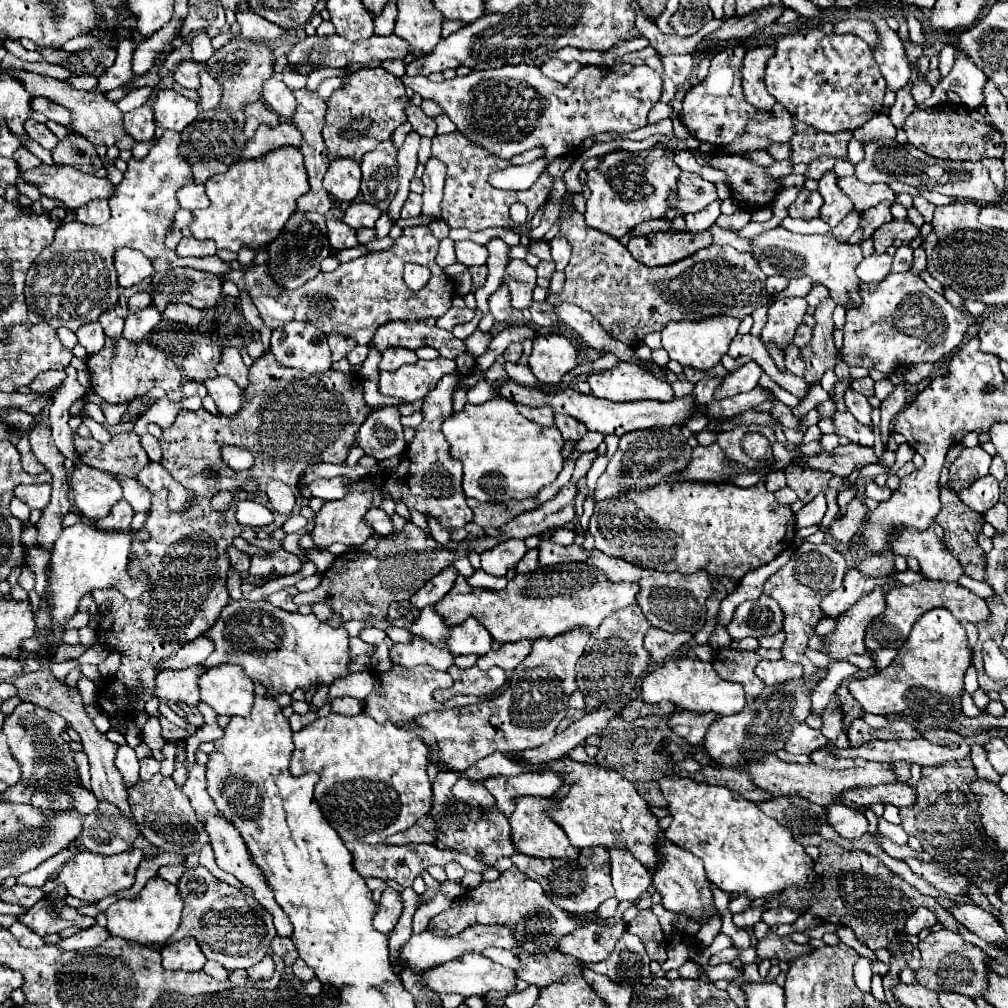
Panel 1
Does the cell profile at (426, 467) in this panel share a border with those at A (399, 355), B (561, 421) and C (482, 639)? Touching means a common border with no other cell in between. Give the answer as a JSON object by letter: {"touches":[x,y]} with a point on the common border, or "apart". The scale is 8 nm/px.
{"A":"apart","B":"apart","C":"apart"}

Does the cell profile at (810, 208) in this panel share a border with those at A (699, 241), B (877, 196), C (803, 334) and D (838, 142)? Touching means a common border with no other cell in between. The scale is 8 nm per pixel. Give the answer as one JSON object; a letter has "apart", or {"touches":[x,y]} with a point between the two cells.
{"A":"apart","B":"apart","C":"apart","D":"apart"}

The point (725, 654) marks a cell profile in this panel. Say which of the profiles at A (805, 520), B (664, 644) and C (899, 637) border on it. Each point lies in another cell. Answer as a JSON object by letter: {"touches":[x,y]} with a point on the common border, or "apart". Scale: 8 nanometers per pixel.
{"A":"apart","B":"apart","C":"apart"}

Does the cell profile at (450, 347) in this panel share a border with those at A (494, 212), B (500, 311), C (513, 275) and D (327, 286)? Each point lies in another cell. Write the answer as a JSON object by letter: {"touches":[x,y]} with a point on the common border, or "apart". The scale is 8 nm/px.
{"A":"apart","B":"apart","C":"apart","D":{"touches":[396,321]}}

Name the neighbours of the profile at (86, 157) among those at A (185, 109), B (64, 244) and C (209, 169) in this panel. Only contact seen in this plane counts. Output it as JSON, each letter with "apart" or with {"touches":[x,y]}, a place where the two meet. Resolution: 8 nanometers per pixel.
{"A":"apart","B":"apart","C":"apart"}

